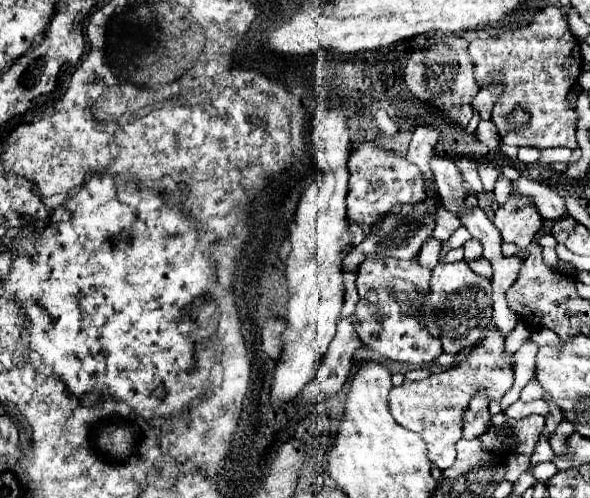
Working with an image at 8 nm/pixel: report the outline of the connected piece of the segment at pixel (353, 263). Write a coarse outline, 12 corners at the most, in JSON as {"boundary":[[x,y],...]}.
{"boundary":[[361,246],[345,260],[345,272],[357,272],[361,264]]}

